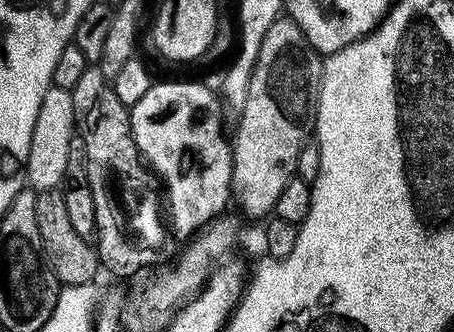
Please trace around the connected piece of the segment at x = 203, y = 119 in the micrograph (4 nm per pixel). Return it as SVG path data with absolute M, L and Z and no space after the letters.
M161 81L150 84L147 95L129 111L131 131L144 164L165 180L169 192L167 217L181 243L200 233L231 205L233 150L221 126L219 97L218 101L207 86L197 81Z

